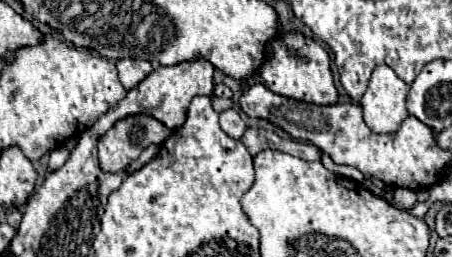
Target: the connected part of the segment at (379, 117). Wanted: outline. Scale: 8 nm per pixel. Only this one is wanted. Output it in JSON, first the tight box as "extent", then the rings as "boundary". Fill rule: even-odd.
{"extent":[361,66,409,134],"boundary":[[[377,66],[361,98],[365,124],[379,134],[397,132],[409,116],[405,108],[407,92],[409,86],[389,66]]]}

